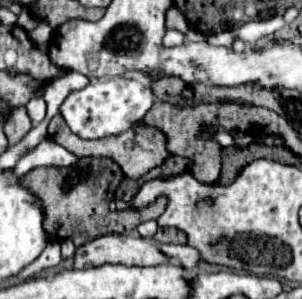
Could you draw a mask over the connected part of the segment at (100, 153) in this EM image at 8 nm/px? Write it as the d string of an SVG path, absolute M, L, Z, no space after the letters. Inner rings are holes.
M53 116L51 122L49 122L49 138L55 140L57 144L61 144L63 148L71 150L73 154L77 156L97 156L97 158L111 158L115 160L123 174L129 176L129 178L141 178L143 174L147 174L151 168L159 166L167 156L167 148L165 148L165 134L155 130L155 128L149 128L149 126L143 126L143 122L139 122L139 126L133 126L131 130L115 136L115 138L101 138L101 140L83 140L79 138L77 134L71 134L67 122L63 120L63 116Z

